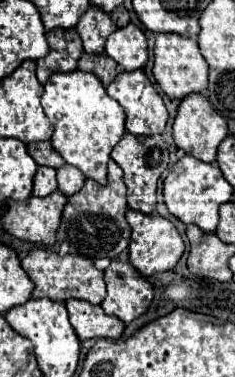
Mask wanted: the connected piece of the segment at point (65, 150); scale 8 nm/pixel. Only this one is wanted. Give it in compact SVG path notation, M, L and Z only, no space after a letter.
M85 71L55 73L45 83L45 93L41 97L45 115L55 125L51 143L55 151L73 167L77 167L87 179L101 185L107 183L107 163L111 159L113 147L125 133L125 113L121 105L111 99L101 85L101 81Z

